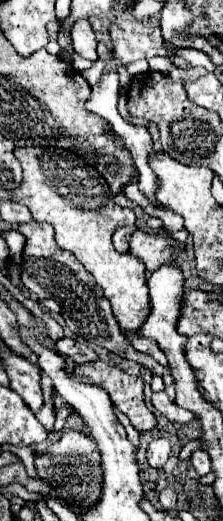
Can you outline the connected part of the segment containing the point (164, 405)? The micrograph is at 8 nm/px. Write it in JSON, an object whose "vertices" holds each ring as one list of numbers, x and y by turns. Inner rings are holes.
{"vertices":[[165,390,153,392,151,404,155,406,155,410,159,410,161,414,165,414,171,422,177,422,177,424,191,424,191,422,197,422,197,416,193,416,193,412,189,412,189,410,185,410,185,408,179,408,179,406,167,396]]}

